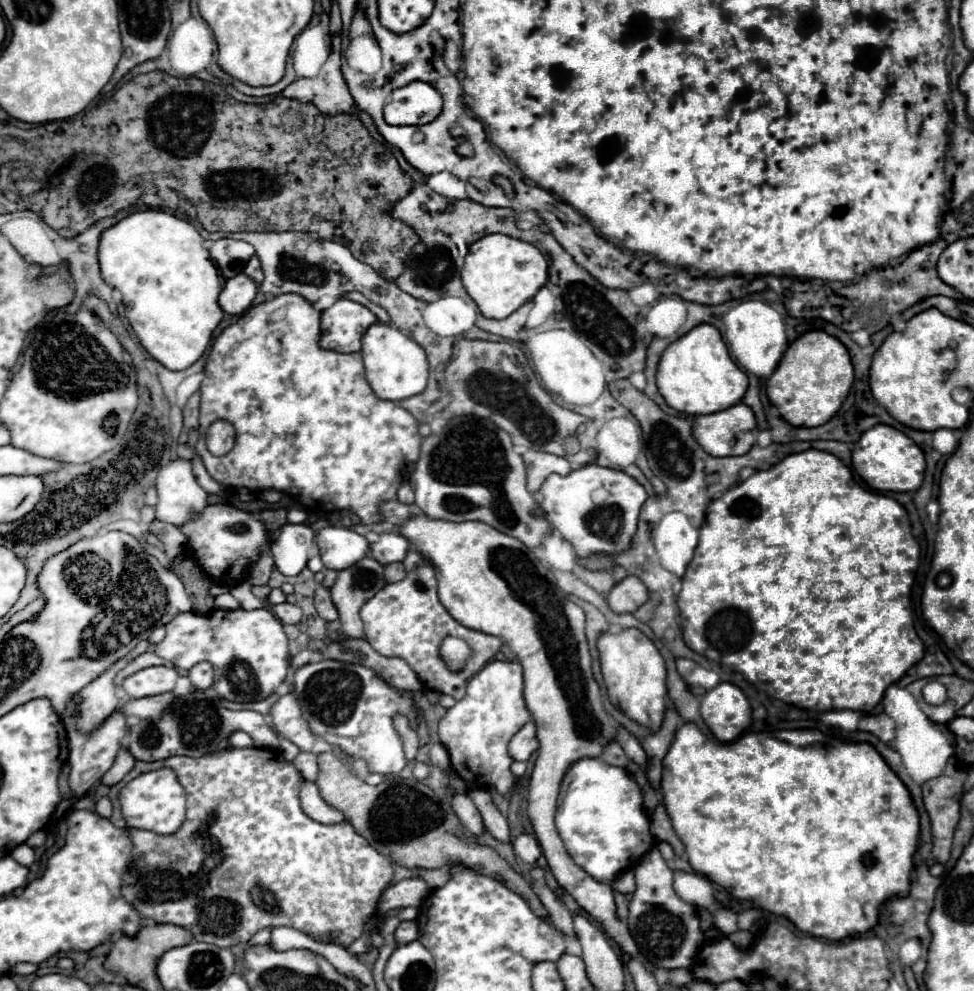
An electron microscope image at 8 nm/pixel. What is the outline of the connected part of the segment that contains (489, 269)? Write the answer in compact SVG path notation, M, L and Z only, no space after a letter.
M485 235L469 247L465 265L461 269L461 279L467 293L485 317L505 319L523 303L533 299L533 295L545 285L547 261L537 247L525 241L507 235Z

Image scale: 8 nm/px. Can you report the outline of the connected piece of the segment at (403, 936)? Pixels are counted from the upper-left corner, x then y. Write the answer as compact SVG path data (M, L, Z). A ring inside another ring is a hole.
M401 921L399 927L395 929L395 939L399 945L403 943L411 943L419 937L419 929L417 929L417 923L415 921Z

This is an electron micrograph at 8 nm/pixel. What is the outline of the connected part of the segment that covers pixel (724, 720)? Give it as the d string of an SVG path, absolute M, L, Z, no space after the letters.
M719 683L701 697L701 717L719 741L729 743L751 725L751 705L737 685Z

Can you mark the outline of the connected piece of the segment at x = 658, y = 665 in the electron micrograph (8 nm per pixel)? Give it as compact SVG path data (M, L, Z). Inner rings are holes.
M623 629L621 633L603 633L597 641L597 649L609 701L629 719L653 733L659 731L667 709L667 667L655 643L639 629Z

